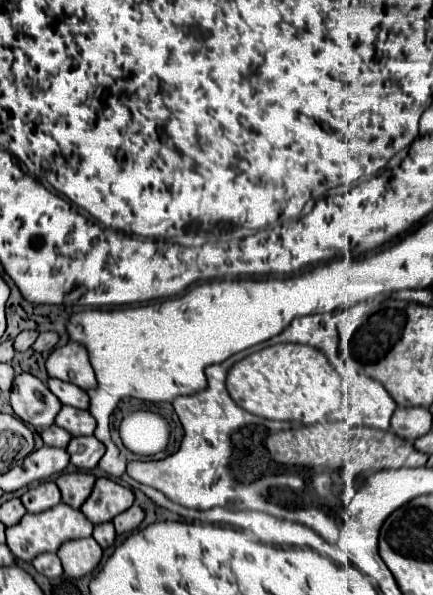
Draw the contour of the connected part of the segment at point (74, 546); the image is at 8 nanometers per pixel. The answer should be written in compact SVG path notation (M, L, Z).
M91 536L61 544L63 570L67 576L73 576L73 578L93 572L95 566L101 562L101 556L103 556L103 550Z

